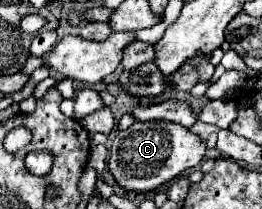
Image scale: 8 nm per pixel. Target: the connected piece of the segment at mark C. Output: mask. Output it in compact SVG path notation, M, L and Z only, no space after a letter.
M137 121L125 131L117 131L109 149L109 171L117 185L133 193L149 193L173 181L185 169L197 167L205 157L205 143L189 129L169 121Z

